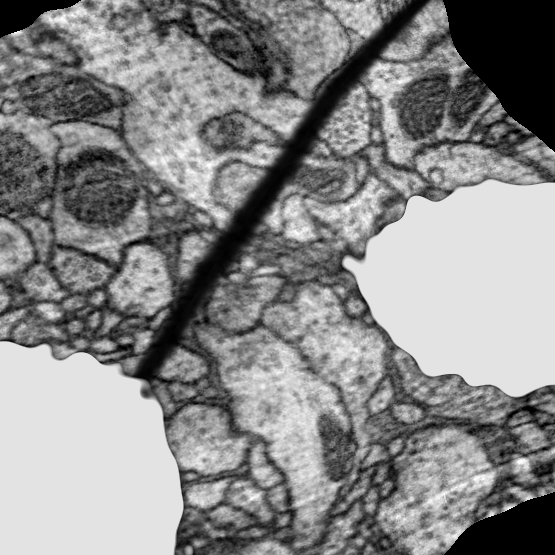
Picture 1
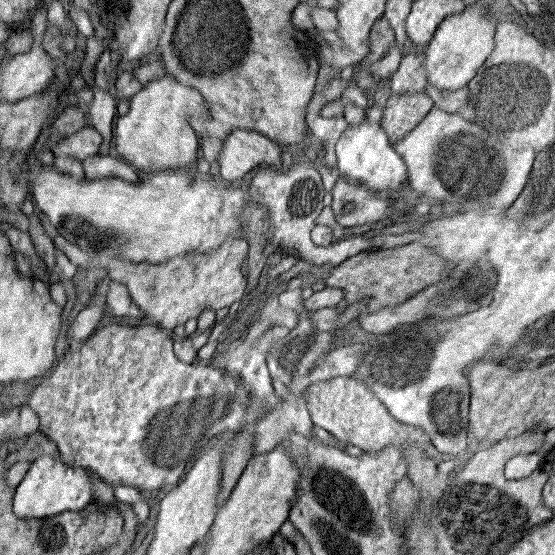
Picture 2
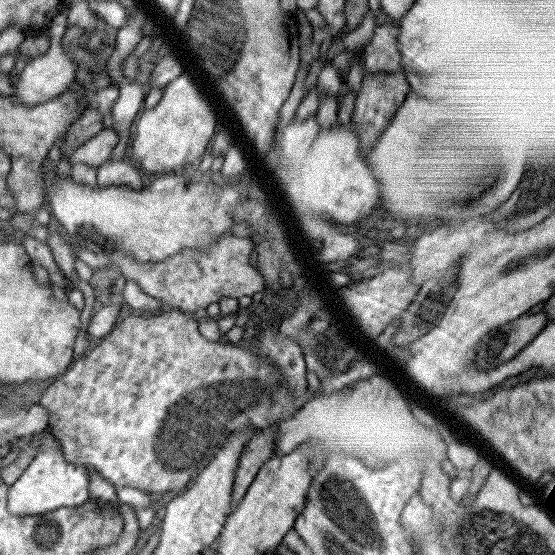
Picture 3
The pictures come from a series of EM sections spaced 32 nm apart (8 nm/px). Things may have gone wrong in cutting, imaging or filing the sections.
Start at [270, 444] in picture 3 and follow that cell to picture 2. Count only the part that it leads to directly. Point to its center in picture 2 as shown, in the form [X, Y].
[241, 449]

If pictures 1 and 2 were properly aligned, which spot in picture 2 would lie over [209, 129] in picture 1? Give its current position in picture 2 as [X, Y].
[488, 273]

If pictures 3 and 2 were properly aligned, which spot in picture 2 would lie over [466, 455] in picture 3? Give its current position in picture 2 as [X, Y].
[453, 443]

